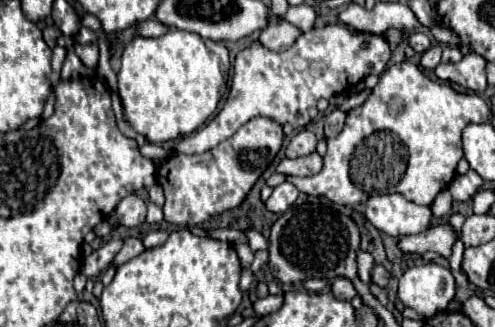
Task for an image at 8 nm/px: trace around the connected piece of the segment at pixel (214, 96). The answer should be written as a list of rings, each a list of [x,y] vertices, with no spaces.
[[[170,28],[158,38],[136,36],[126,44],[118,72],[124,114],[132,128],[144,134],[152,144],[188,136],[216,112],[228,86],[228,70],[228,48],[194,32]]]

